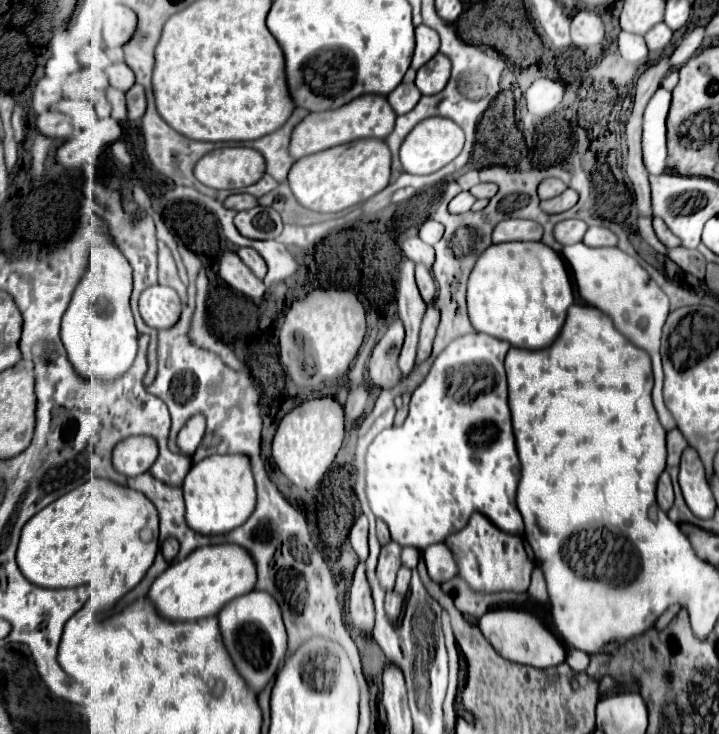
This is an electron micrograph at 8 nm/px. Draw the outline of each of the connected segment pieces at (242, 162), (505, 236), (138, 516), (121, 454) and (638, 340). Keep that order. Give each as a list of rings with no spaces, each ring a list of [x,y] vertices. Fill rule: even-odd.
[[[228,146],[208,152],[194,166],[194,176],[216,190],[244,188],[264,176],[264,158],[254,148]]]
[[[504,220],[496,226],[492,242],[514,242],[514,240],[540,240],[544,234],[542,226],[534,220]]]
[[[90,478],[82,486],[66,492],[38,514],[34,514],[26,526],[22,528],[16,562],[20,572],[36,586],[46,588],[72,588],[72,586],[86,586],[92,584],[96,590],[104,588],[112,592],[112,602],[120,600],[128,594],[152,566],[154,556],[158,552],[158,512],[156,506],[142,494],[128,486],[120,486],[112,480],[104,478]],[[148,526],[154,532],[150,542],[140,538],[142,528]]]
[[[132,436],[116,444],[114,468],[126,476],[138,476],[150,470],[158,458],[158,444],[152,436]]]
[[[572,244],[564,246],[562,250],[564,258],[572,266],[578,294],[584,302],[588,302],[594,308],[600,308],[606,316],[612,318],[618,332],[624,332],[624,336],[634,342],[636,346],[644,348],[654,366],[654,408],[658,412],[660,424],[670,432],[676,428],[676,422],[662,400],[662,384],[664,384],[664,372],[660,362],[660,338],[662,338],[662,326],[670,314],[670,300],[660,290],[660,286],[648,276],[648,272],[638,264],[636,258],[624,254],[618,248],[590,248],[586,244]]]

